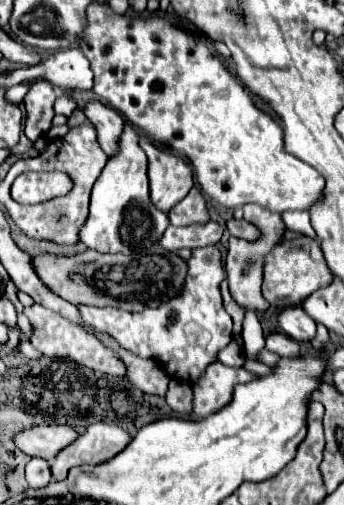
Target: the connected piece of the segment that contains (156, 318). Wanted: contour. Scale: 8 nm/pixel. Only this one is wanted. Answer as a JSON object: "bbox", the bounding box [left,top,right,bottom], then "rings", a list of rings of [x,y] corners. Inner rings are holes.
{"bbox":[79,245,233,385],"rings":[[[215,245],[193,249],[193,257],[187,261],[189,273],[183,293],[157,309],[145,309],[141,313],[123,313],[113,307],[85,307],[79,305],[85,323],[91,323],[97,331],[113,335],[125,349],[139,357],[155,359],[171,379],[187,381],[195,385],[205,367],[217,361],[217,353],[231,341],[233,321],[223,309],[219,283],[225,277],[221,265],[221,253]]]}

